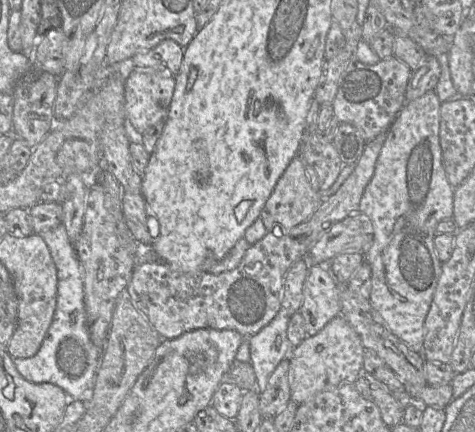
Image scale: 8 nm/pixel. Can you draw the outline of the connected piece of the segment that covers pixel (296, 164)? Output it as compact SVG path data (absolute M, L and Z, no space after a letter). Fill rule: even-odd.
M297 155L277 181L260 214L268 231L272 231L274 228L288 230L301 224L313 214L322 202L322 192L311 187L305 167L304 160Z

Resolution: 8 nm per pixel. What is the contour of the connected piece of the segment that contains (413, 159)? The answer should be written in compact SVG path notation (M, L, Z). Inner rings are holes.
M435 90L428 91L421 97L406 101L405 105L395 118L394 122L389 127L385 134L384 143L379 153L374 175L366 187L362 199L360 201L359 210L366 214L373 223L374 238L370 246L365 252L365 261L371 266L371 282L372 289L370 295L370 301L373 307L384 319L391 332L398 337L401 341L406 343L415 352L422 353L424 337L425 337L425 319L433 300L433 296L438 285L442 273L442 262L438 258L434 239L437 235L437 225L444 219L453 218L454 213L454 191L455 188L451 186L447 178L447 174L442 162L442 150L440 146L439 130L440 130L440 105L441 101Z

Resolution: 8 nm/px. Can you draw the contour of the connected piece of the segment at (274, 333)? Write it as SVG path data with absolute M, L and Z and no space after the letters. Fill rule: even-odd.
M282 308L260 331L248 338L250 362L256 376L256 391L264 391L270 375L292 350L287 337L290 316Z

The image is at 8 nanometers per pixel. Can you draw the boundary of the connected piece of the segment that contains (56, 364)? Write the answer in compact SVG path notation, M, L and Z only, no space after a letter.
M63 223L39 235L46 242L56 266L57 305L39 351L30 358L13 359L14 365L27 381L52 383L61 387L70 399L83 399L92 391L103 350L92 342L88 330L82 265Z

